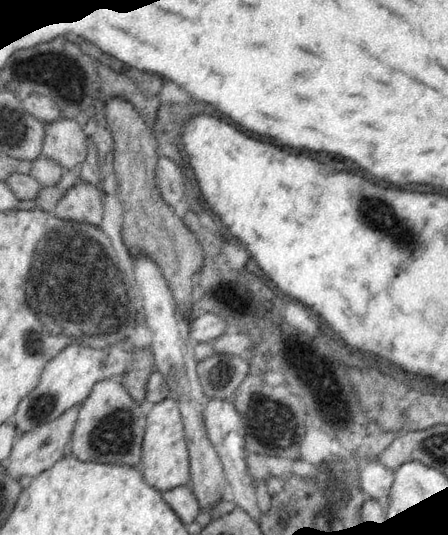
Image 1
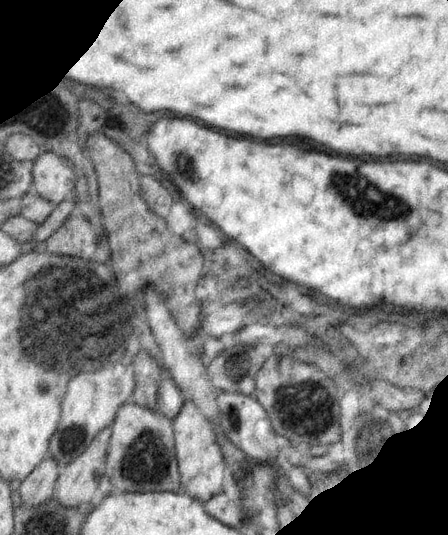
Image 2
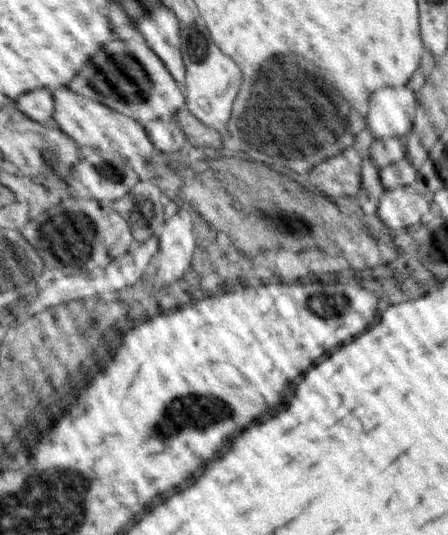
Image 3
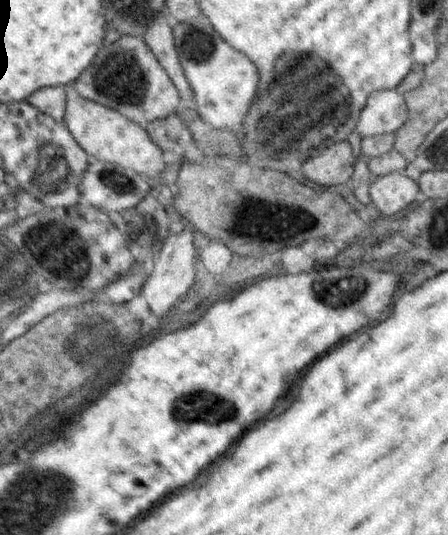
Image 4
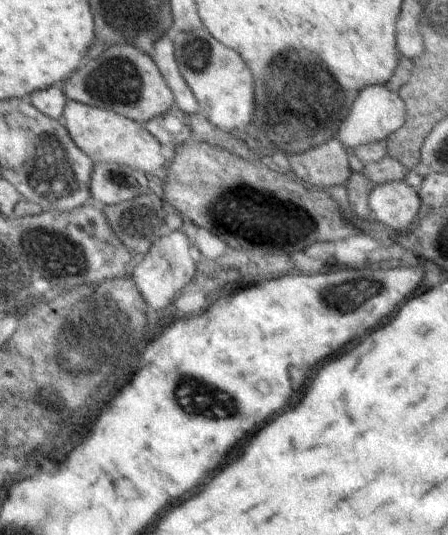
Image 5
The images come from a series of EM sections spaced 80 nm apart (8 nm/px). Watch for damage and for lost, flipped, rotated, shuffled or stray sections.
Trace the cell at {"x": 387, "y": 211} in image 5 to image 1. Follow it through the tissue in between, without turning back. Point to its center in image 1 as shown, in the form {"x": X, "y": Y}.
{"x": 65, "y": 143}

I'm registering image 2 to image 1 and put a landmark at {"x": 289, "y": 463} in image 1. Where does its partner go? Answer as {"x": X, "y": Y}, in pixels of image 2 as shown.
{"x": 322, "y": 442}

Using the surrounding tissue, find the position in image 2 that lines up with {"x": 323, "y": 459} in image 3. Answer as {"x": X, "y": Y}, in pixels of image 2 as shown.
{"x": 313, "y": 68}

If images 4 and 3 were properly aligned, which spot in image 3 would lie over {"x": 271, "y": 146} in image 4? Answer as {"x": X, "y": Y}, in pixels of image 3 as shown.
{"x": 262, "y": 143}

